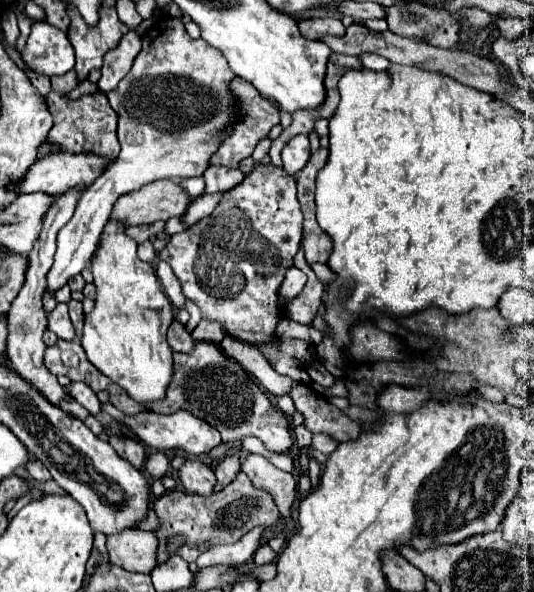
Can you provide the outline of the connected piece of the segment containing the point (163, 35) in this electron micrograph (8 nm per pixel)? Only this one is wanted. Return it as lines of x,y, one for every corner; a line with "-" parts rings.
178,17
168,19
168,23
156,23
142,35
142,51
138,53
132,71
120,81
114,91
108,93
110,105
120,117
118,139
122,151
118,159
84,191
74,211
74,217
58,233
56,259
52,269
48,271
48,285
44,293
54,295
60,287
68,283
70,277
78,275
84,267
88,267
102,229
108,223
112,205
120,195
136,191
158,179
186,179
204,173
204,169
210,165
208,161
212,153
216,153
220,145
218,133
224,131
234,119
234,99
228,91
228,83
232,79
234,73
228,69
228,63
224,61
220,49
212,49
212,45
208,45
204,39
192,39

